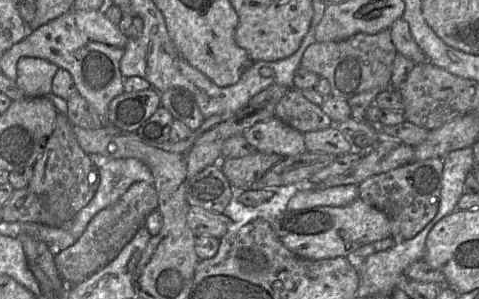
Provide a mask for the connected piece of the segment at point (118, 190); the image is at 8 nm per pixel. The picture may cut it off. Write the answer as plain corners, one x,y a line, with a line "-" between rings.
89,154
89,157
95,164
99,173
100,181
98,188
90,202
79,212
77,212
70,223
66,225
69,234
67,234
67,237
65,239
60,241
58,249
53,249
54,252
60,252
73,245
81,237
92,218
99,211
115,203
133,183
140,181
146,182
151,185
154,184
154,178
152,176
151,170
147,165
145,165
138,159
114,159
105,157
101,154

